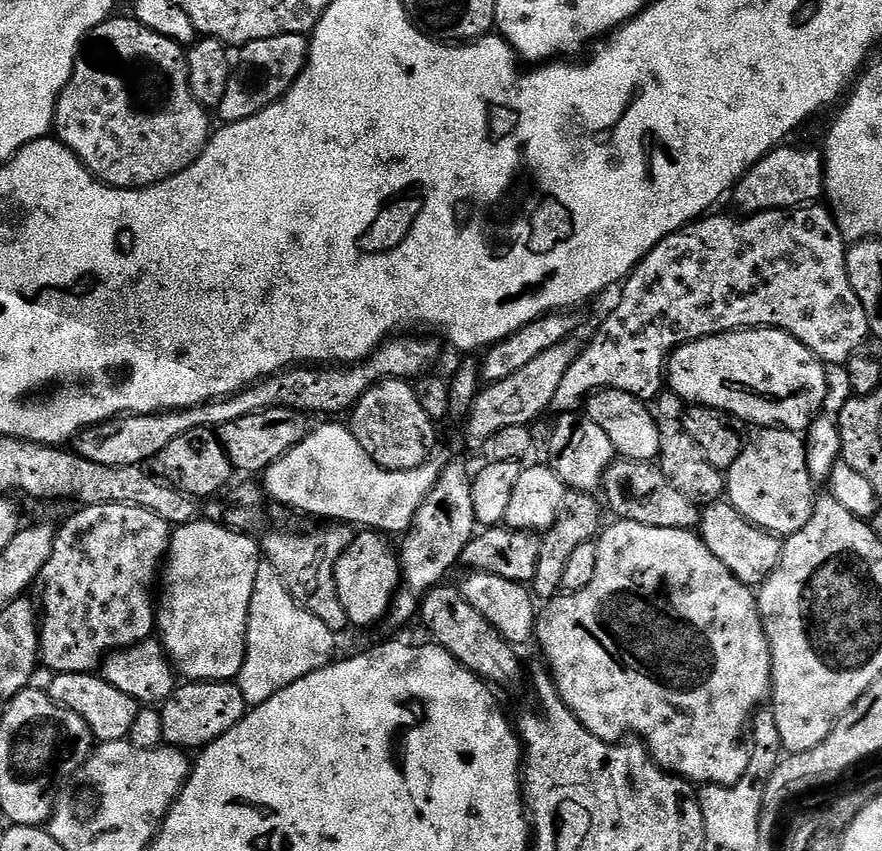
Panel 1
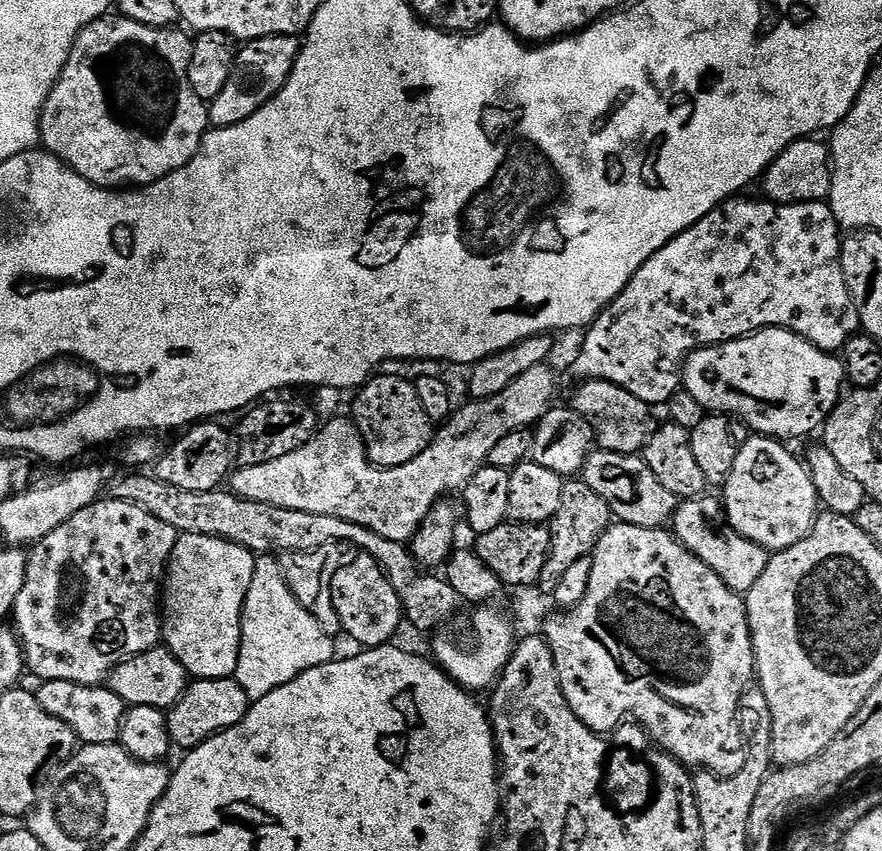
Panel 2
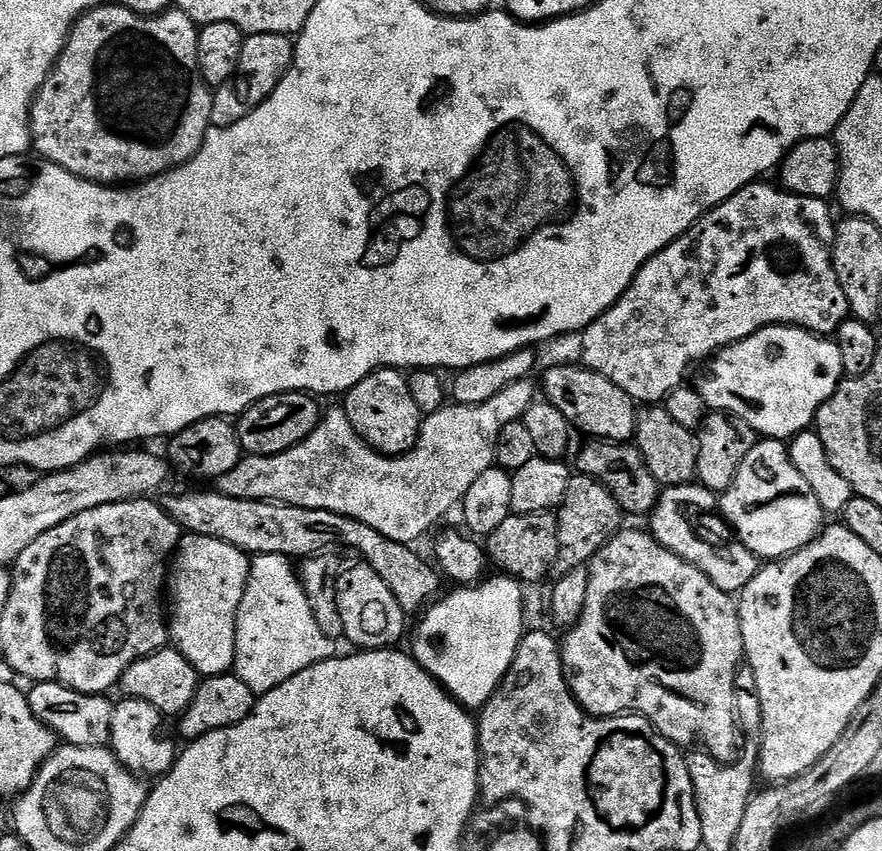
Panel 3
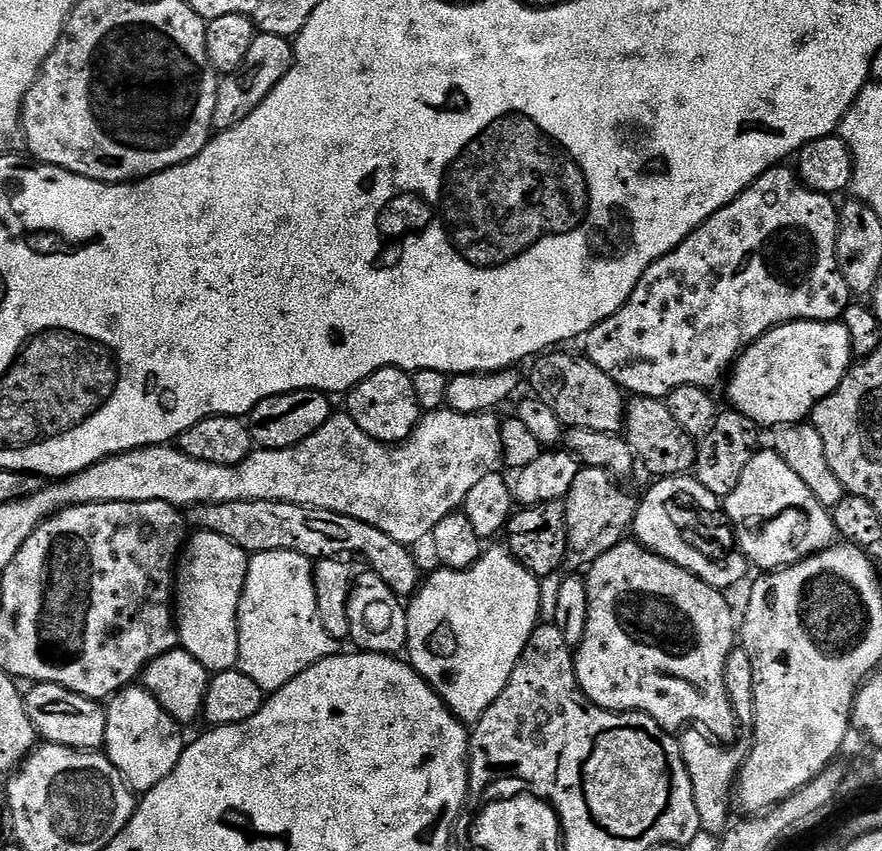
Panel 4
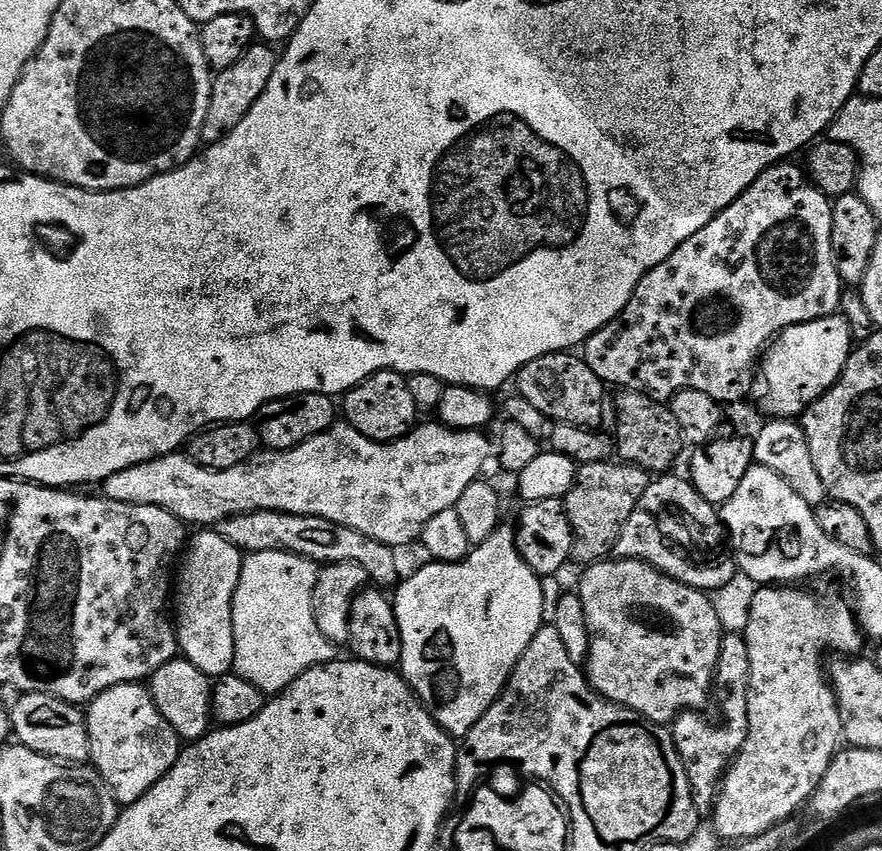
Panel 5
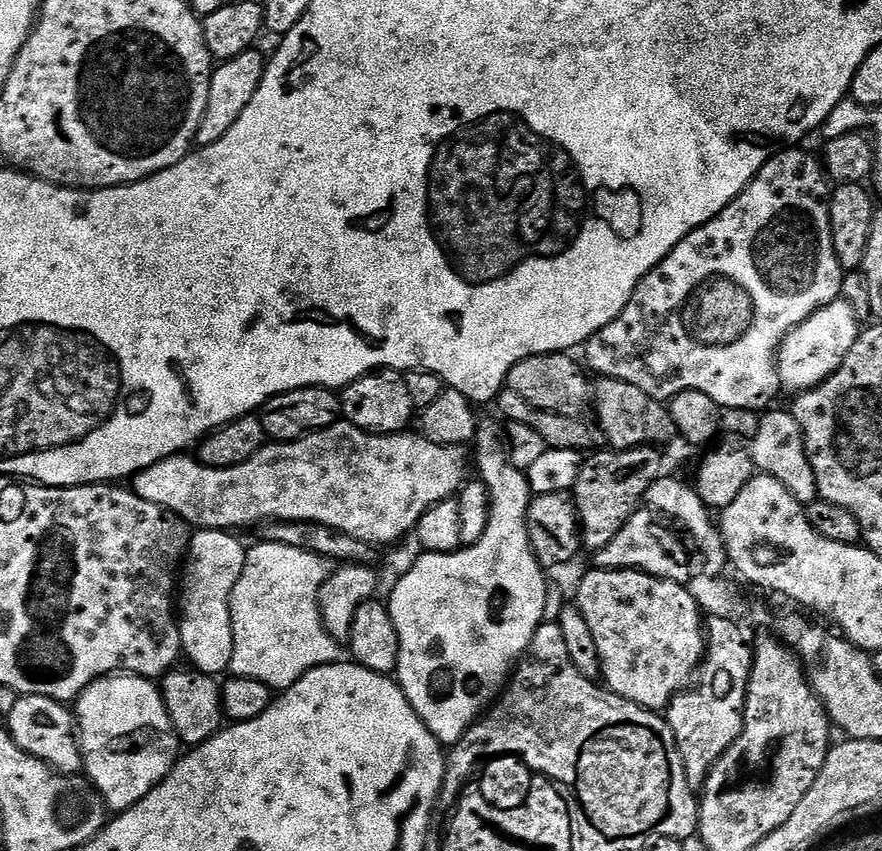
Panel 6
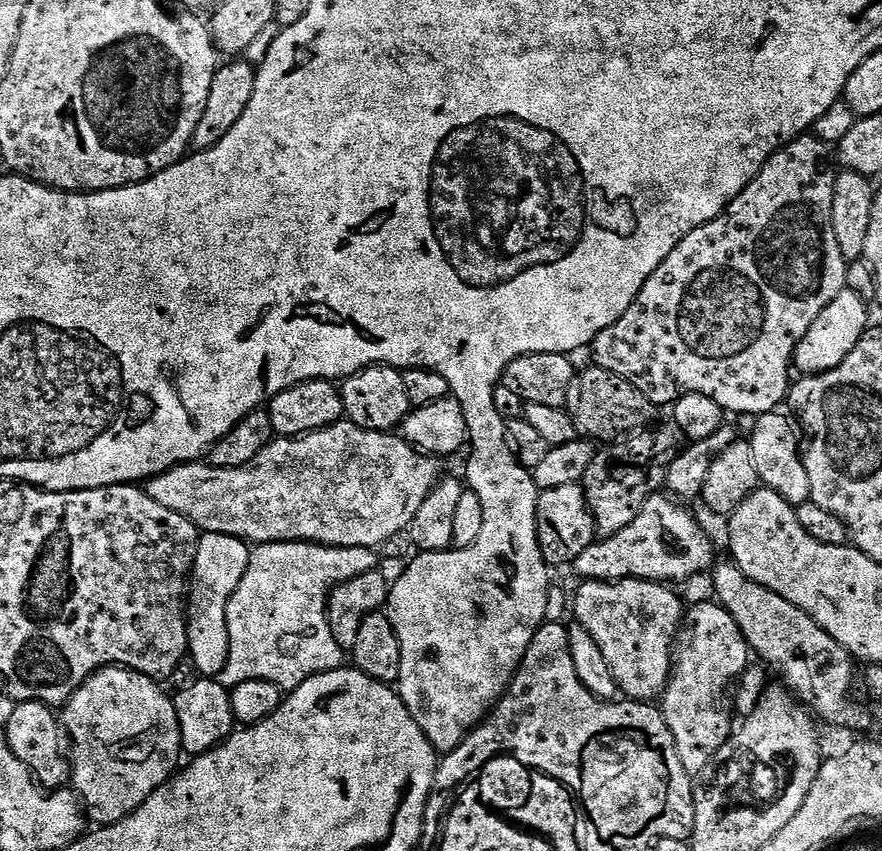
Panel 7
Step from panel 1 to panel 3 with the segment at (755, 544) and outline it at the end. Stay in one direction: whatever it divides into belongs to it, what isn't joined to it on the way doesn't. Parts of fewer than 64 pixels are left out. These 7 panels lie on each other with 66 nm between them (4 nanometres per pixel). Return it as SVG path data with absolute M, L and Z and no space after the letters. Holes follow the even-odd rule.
M699 482L664 488L656 509L650 514L650 531L659 544L666 546L666 550L678 554L678 558L697 564L712 579L714 586L718 586L718 590L739 594L750 582L750 578L760 572L762 561L745 544L731 542L732 544L718 544L712 548L708 541L700 537L700 515L712 510L714 512L718 506L717 500L717 493L703 488Z

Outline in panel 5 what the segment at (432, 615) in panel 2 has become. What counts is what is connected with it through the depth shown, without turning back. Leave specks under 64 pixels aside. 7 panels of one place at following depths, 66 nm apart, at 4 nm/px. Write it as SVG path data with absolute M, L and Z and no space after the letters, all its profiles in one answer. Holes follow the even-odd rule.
M247 512L241 516L226 518L220 524L215 525L214 530L222 534L226 542L230 542L244 554L293 552L295 556L304 556L320 566L357 564L362 566L362 570L366 570L368 579L373 585L384 590L388 590L388 587L391 589L398 580L398 575L396 576L397 553L393 549L350 526L342 526L326 518L306 514L286 514L285 512Z

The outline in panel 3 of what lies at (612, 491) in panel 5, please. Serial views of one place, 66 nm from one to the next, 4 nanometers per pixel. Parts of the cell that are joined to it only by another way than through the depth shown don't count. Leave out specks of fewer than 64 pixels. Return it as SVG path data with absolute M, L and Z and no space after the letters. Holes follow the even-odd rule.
M579 474L573 475L570 486L566 486L564 503L555 513L555 518L558 522L560 549L550 573L553 581L566 578L570 570L585 567L622 528L622 513L616 499L597 480Z

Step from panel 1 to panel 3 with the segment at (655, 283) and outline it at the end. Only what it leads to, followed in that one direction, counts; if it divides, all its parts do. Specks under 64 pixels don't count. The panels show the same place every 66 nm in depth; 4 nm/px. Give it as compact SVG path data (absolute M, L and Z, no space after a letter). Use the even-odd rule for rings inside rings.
M768 182L748 184L742 190L738 190L738 194L734 194L726 202L719 204L717 208L711 208L704 215L704 219L694 224L685 236L680 236L670 246L654 254L654 258L650 258L650 262L646 262L642 270L638 270L638 274L632 279L632 285L624 292L623 298L614 307L606 309L590 327L584 329L582 333L582 339L584 339L583 367L592 368L598 374L610 378L610 382L622 386L622 390L626 390L626 394L630 394L632 399L641 405L656 406L667 401L670 393L687 381L684 379L696 363L699 365L707 361L721 348L728 348L734 342L745 340L758 330L771 328L773 324L807 328L808 331L817 334L834 334L840 329L844 320L849 319L850 313L846 294L842 290L842 282L838 282L836 267L832 261L832 243L836 240L836 224L834 219L832 220L831 210L828 209L829 201L796 196L792 192L784 191L783 187L775 183L774 185L764 183Z

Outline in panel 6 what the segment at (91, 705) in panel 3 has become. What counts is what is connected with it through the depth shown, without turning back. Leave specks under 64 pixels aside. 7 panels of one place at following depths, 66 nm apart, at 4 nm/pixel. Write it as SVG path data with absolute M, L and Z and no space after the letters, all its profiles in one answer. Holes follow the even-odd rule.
M20 696L12 704L12 713L8 716L7 731L12 733L14 742L24 752L28 752L32 756L36 756L39 760L43 760L49 768L60 774L76 774L82 768L82 753L80 750L80 741L78 739L78 728L74 723L74 716L71 711L68 712L63 703L54 698L46 698L45 696Z

